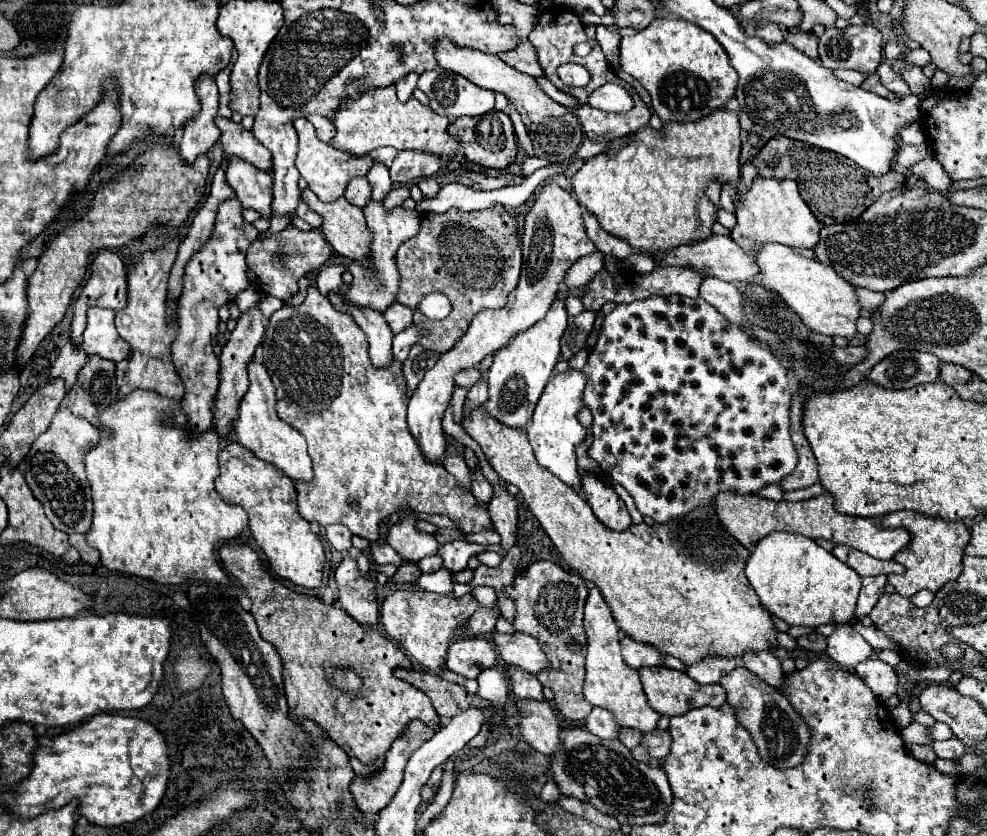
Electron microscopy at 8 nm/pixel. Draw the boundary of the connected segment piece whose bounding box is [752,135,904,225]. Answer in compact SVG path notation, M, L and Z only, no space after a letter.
M772 137L760 153L752 159L752 165L758 169L760 177L792 179L798 183L800 197L806 201L814 217L822 225L846 223L858 219L866 207L870 207L882 193L898 189L904 185L904 175L900 171L890 171L886 177L874 177L866 169L848 161L846 157L802 143L788 137Z

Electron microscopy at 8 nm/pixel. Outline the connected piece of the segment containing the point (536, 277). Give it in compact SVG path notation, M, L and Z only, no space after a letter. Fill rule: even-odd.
M550 183L542 189L536 203L528 211L524 219L524 231L522 231L522 275L518 281L518 287L510 293L508 303L504 309L492 311L480 311L474 321L470 323L470 329L466 335L458 341L454 349L448 353L442 353L440 359L432 369L426 371L422 381L418 383L410 405L408 405L408 427L412 435L418 439L418 445L422 453L434 461L442 463L444 459L444 447L446 437L442 431L442 417L444 411L452 399L454 393L454 375L476 367L486 355L496 353L502 349L514 335L520 331L526 331L534 323L538 323L550 309L552 301L556 299L556 293L560 289L560 283L570 269L572 263L576 263L580 257L590 255L598 251L594 243L586 235L586 227L582 221L582 207L580 203L562 187L556 183Z

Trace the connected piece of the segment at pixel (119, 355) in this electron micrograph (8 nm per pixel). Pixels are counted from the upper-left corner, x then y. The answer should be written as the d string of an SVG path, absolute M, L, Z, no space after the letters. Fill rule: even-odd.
M90 307L82 349L86 351L86 355L98 355L98 357L110 359L114 363L126 359L126 355L130 353L130 345L118 335L118 331L114 327L112 309Z

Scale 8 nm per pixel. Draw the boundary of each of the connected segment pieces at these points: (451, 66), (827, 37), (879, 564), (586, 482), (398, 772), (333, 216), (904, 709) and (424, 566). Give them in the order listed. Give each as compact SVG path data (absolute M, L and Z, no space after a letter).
M440 39L440 43L436 43L436 59L440 67L466 77L478 87L502 93L502 61L498 55L478 49L460 49Z
M848 25L846 29L830 27L820 37L820 61L828 69L854 69L872 75L882 61L882 35L874 25Z
M836 545L832 549L832 553L842 561L846 563L848 567L852 567L860 577L868 577L868 575L888 575L888 573L900 573L902 565L896 563L894 559L890 561L882 561L882 559L876 559L872 555L866 555L858 549L852 549L848 545Z
M582 473L582 495L586 503L592 507L594 515L614 531L628 529L632 525L632 517L624 505L624 501L614 493L612 487L604 485L590 473Z
M412 721L412 723L408 725L406 733L400 735L400 737L394 741L392 749L386 753L386 763L384 763L384 769L382 769L380 773L376 773L376 775L372 775L372 777L358 777L358 775L356 775L354 783L350 785L350 791L352 791L352 797L354 797L354 801L356 801L356 805L358 805L358 809L360 809L362 813L378 813L382 807L386 807L386 803L390 803L390 799L394 797L394 793L398 791L398 787L400 787L400 783L402 783L402 775L404 775L404 765L406 765L406 761L410 759L410 755L412 755L424 741L432 739L434 733L436 733L436 731L430 729L428 725L424 725L422 721Z
M310 189L302 191L302 199L322 215L322 231L334 251L354 263L366 263L366 255L370 255L370 231L362 209L350 205L344 197L324 203Z
M901 704L890 710L890 715L895 725L900 728L905 728L912 722L912 713L908 706Z
M438 554L434 557L426 557L418 563L418 567L420 567L422 573L434 573L443 567L443 560Z

